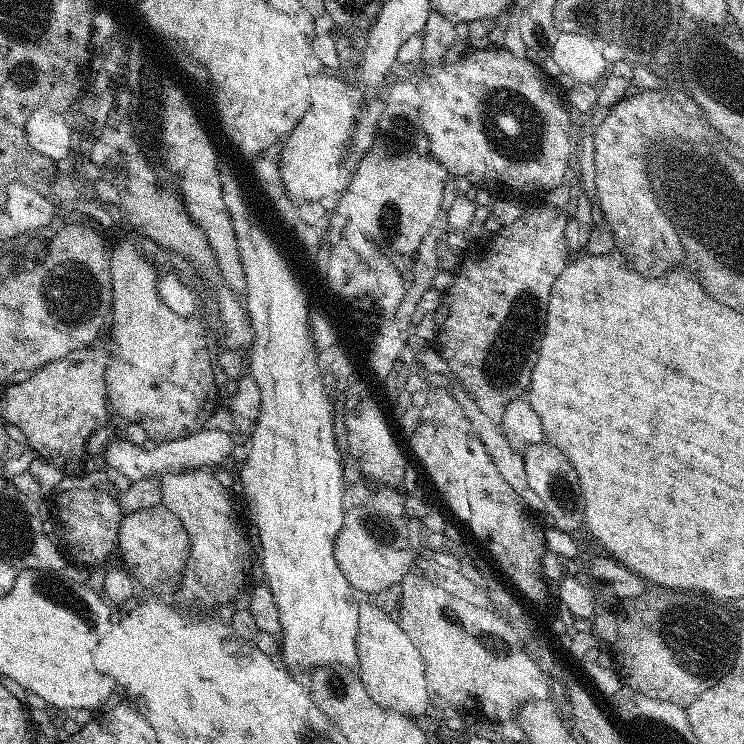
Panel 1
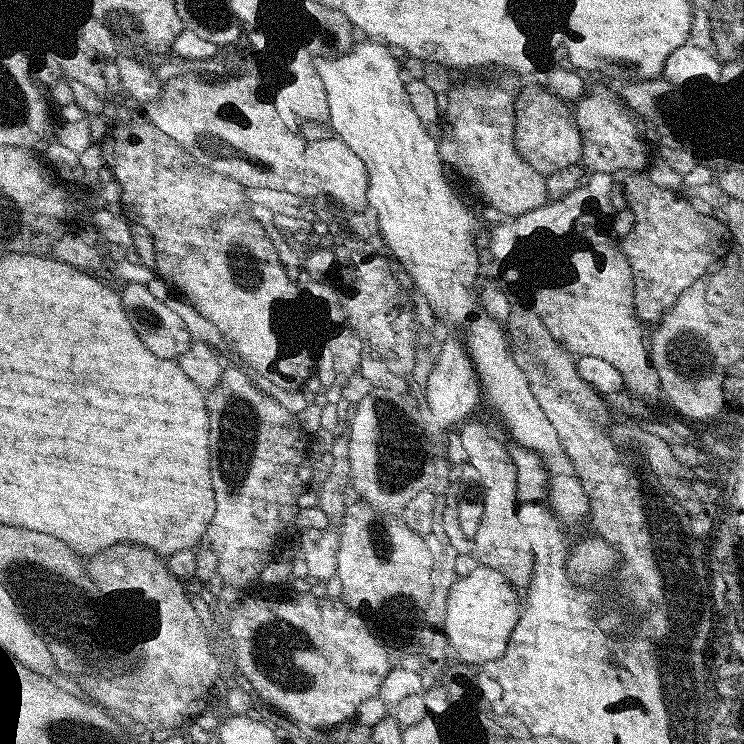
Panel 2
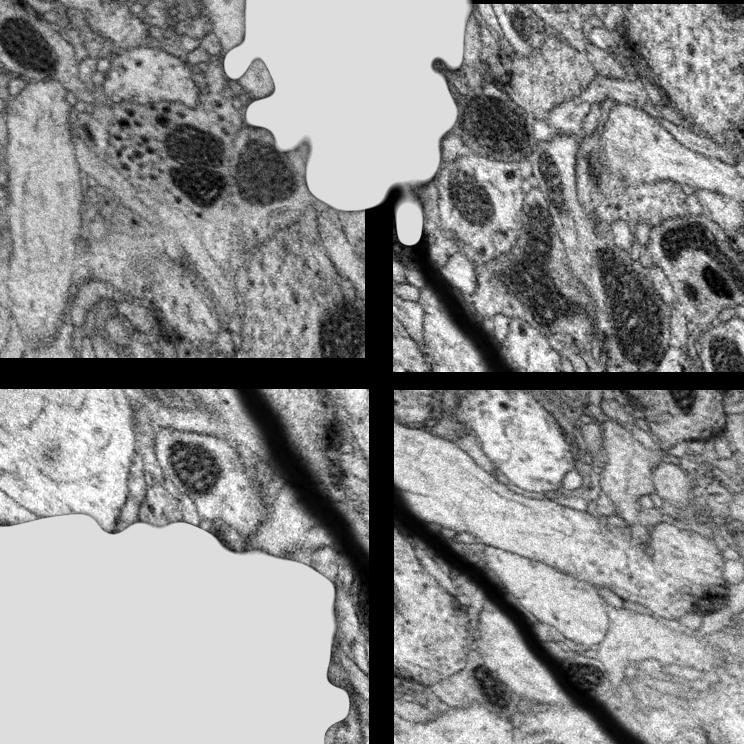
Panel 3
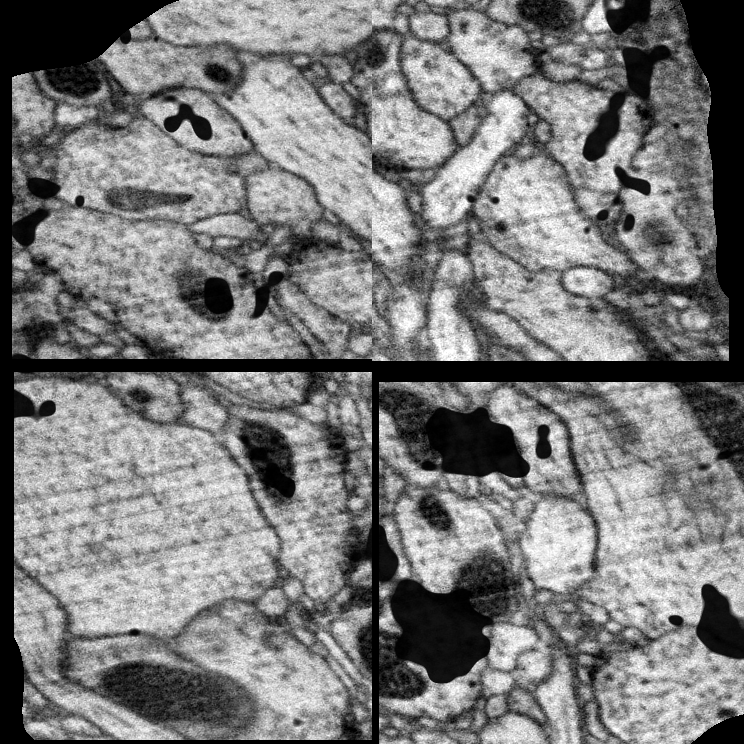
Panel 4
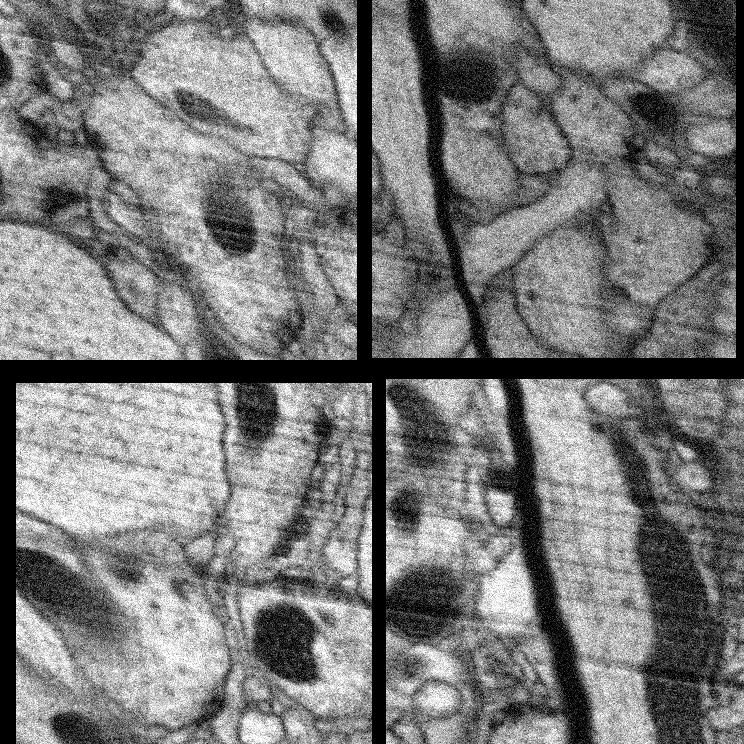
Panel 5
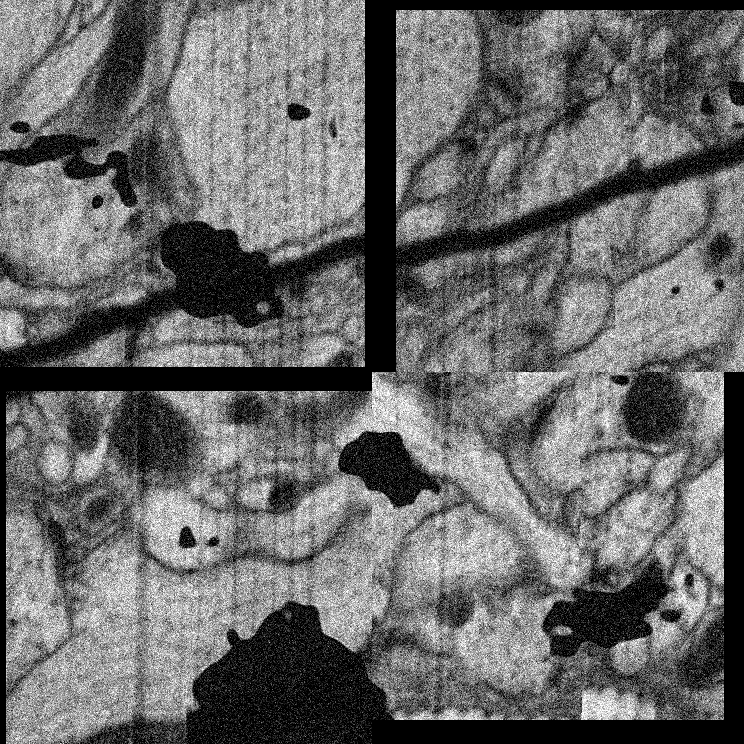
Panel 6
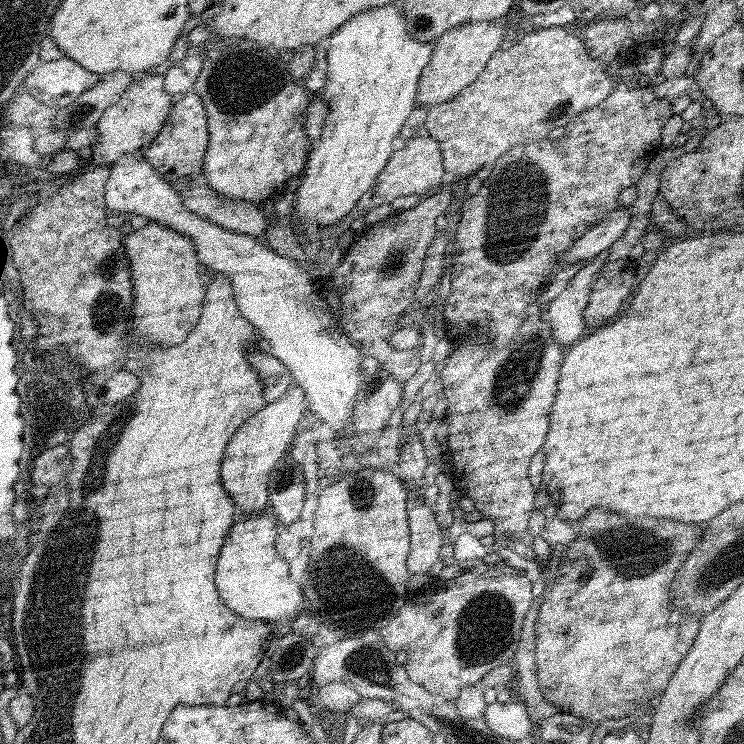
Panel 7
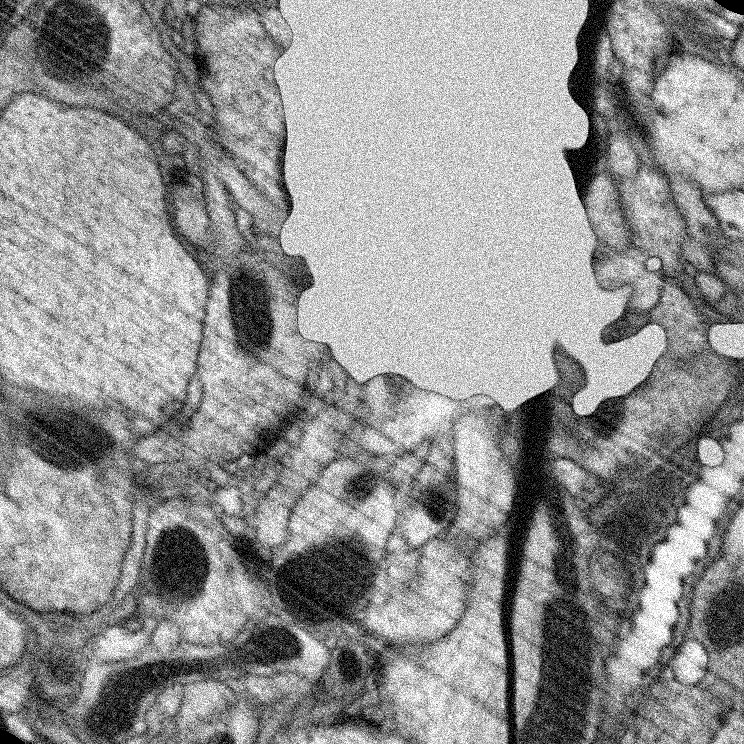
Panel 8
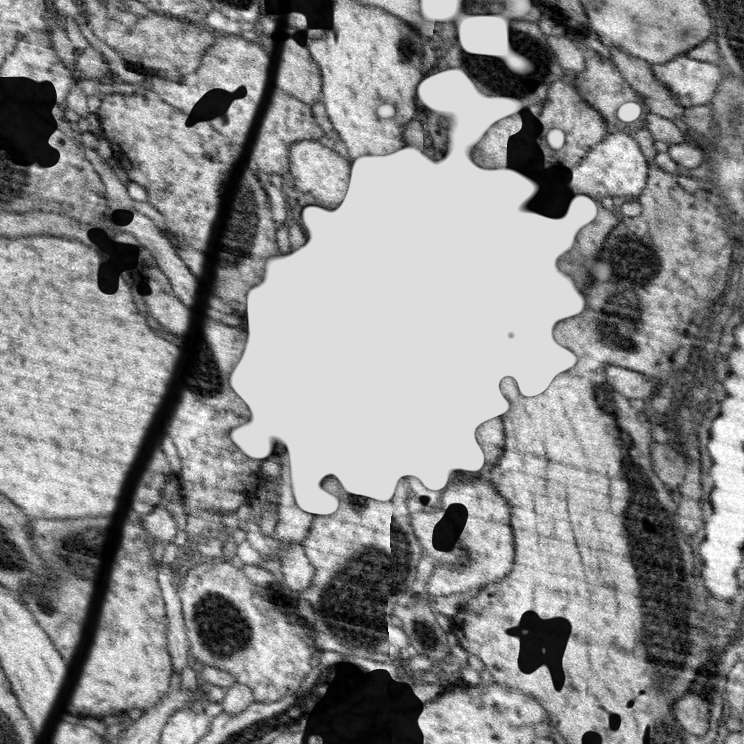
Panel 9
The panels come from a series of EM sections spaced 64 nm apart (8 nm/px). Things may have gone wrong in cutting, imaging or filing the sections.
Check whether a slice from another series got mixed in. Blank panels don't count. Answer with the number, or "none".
3

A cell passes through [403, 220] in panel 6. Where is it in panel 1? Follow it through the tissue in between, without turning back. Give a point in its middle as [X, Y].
[523, 429]

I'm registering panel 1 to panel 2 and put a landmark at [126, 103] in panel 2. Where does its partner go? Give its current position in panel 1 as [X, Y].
[563, 685]

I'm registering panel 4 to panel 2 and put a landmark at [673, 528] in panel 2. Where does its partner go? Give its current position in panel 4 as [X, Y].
[732, 417]

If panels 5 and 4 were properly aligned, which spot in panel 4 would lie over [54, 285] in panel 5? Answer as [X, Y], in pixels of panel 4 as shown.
[68, 424]

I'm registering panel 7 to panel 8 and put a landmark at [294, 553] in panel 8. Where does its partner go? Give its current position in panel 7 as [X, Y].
[389, 573]

